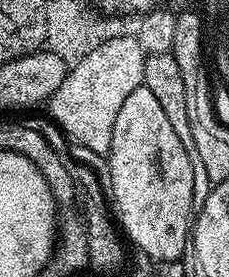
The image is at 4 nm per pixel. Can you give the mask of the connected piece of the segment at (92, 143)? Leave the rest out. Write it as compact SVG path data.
M137 36L107 37L94 50L69 66L64 83L56 87L48 102L49 116L55 125L73 144L90 149L105 150L112 147L112 127L116 127L116 115L124 99L142 85L144 59Z

